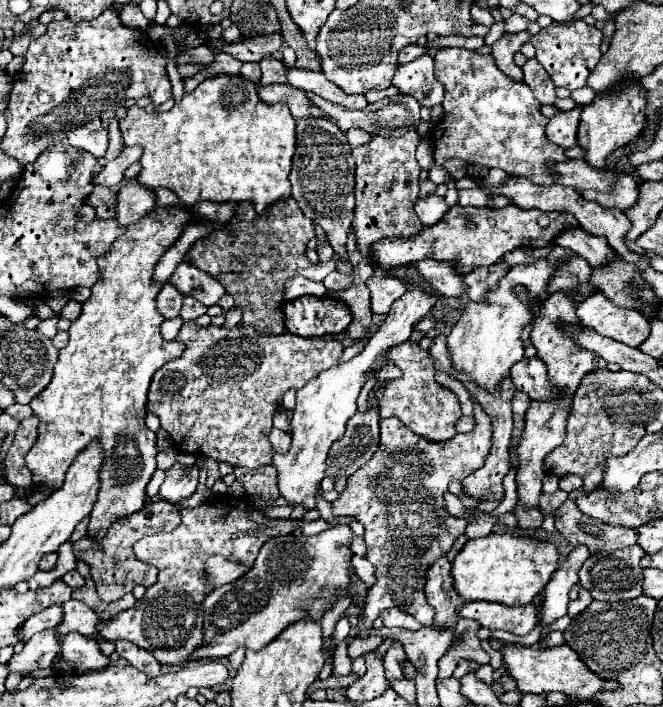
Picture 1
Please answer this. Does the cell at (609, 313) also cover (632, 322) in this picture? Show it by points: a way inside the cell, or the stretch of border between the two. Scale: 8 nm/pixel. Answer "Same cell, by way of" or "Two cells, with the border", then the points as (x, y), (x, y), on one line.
Same cell, by way of (619, 327)

